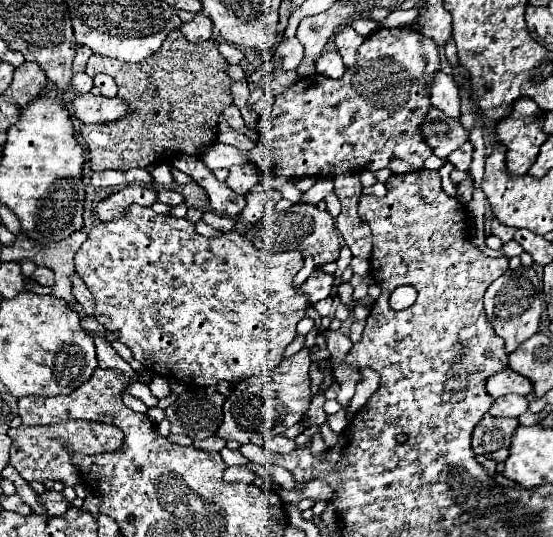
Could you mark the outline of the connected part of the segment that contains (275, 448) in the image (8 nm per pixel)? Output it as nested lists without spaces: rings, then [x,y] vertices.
[[[275,435],[273,439],[267,441],[267,449],[273,451],[273,453],[281,453],[281,455],[291,453],[295,447],[297,447],[295,441],[293,439],[287,439],[285,435]]]

